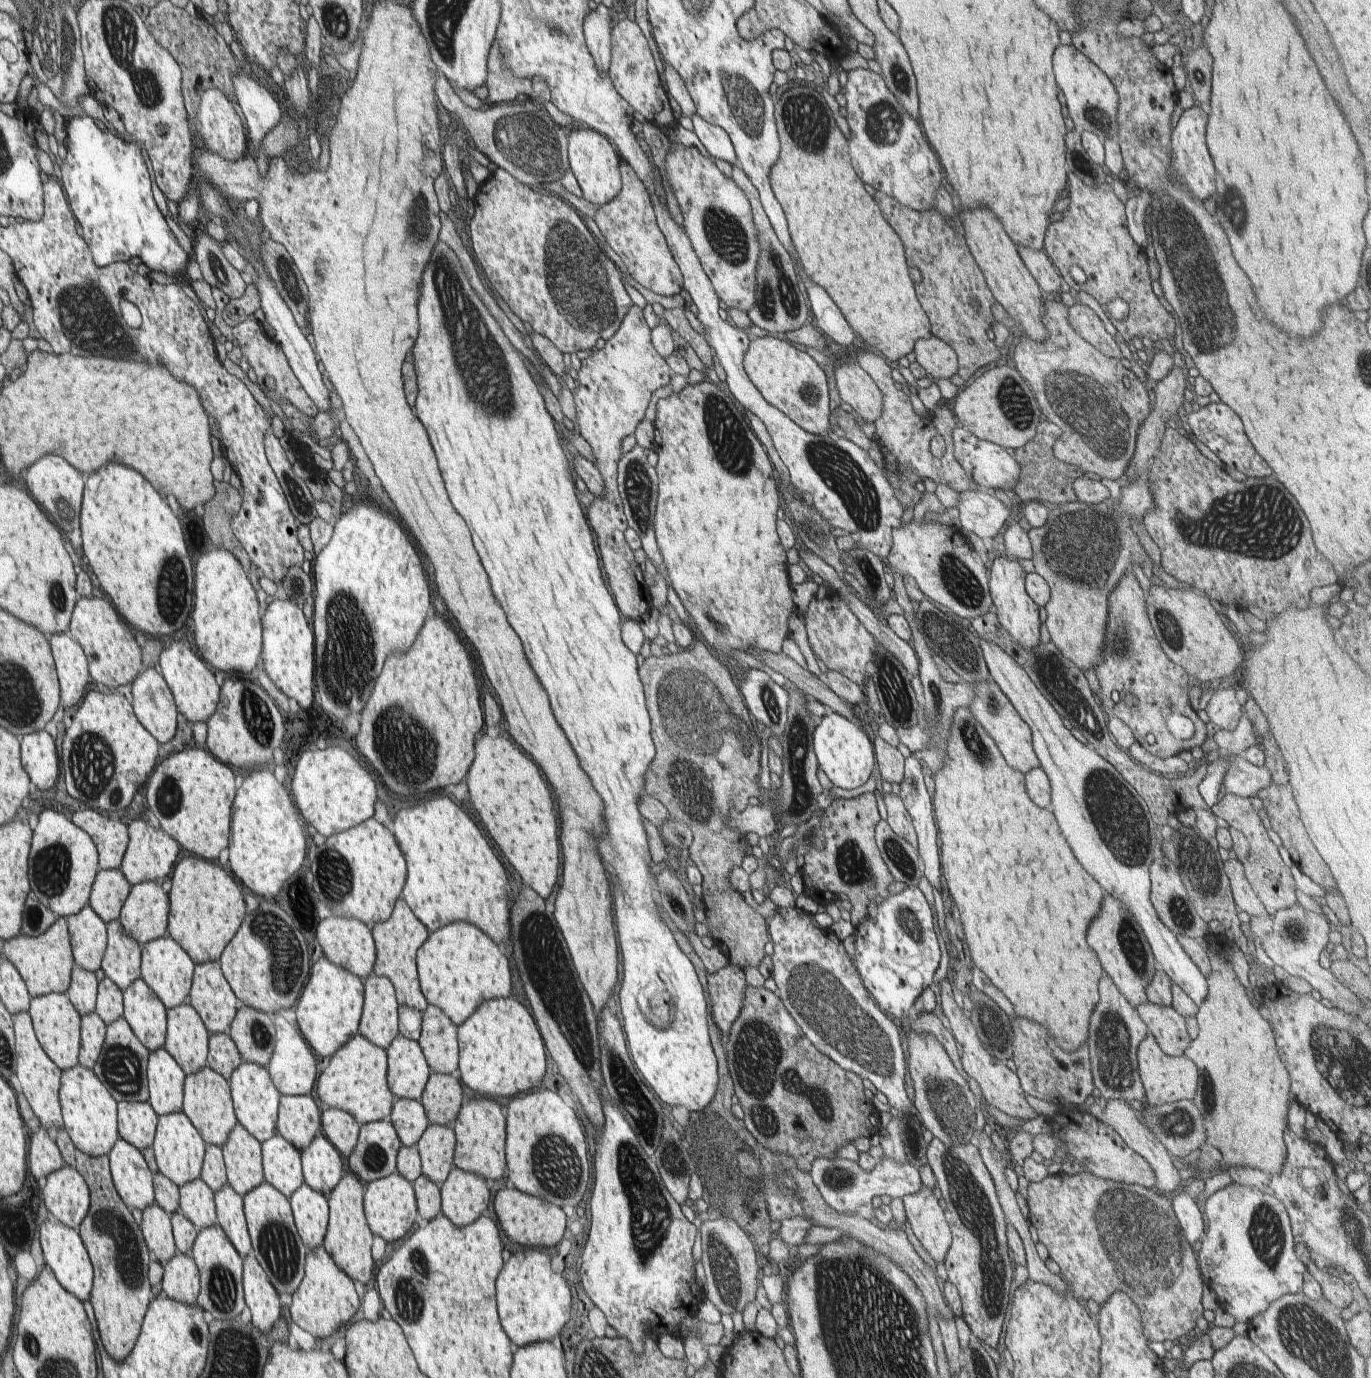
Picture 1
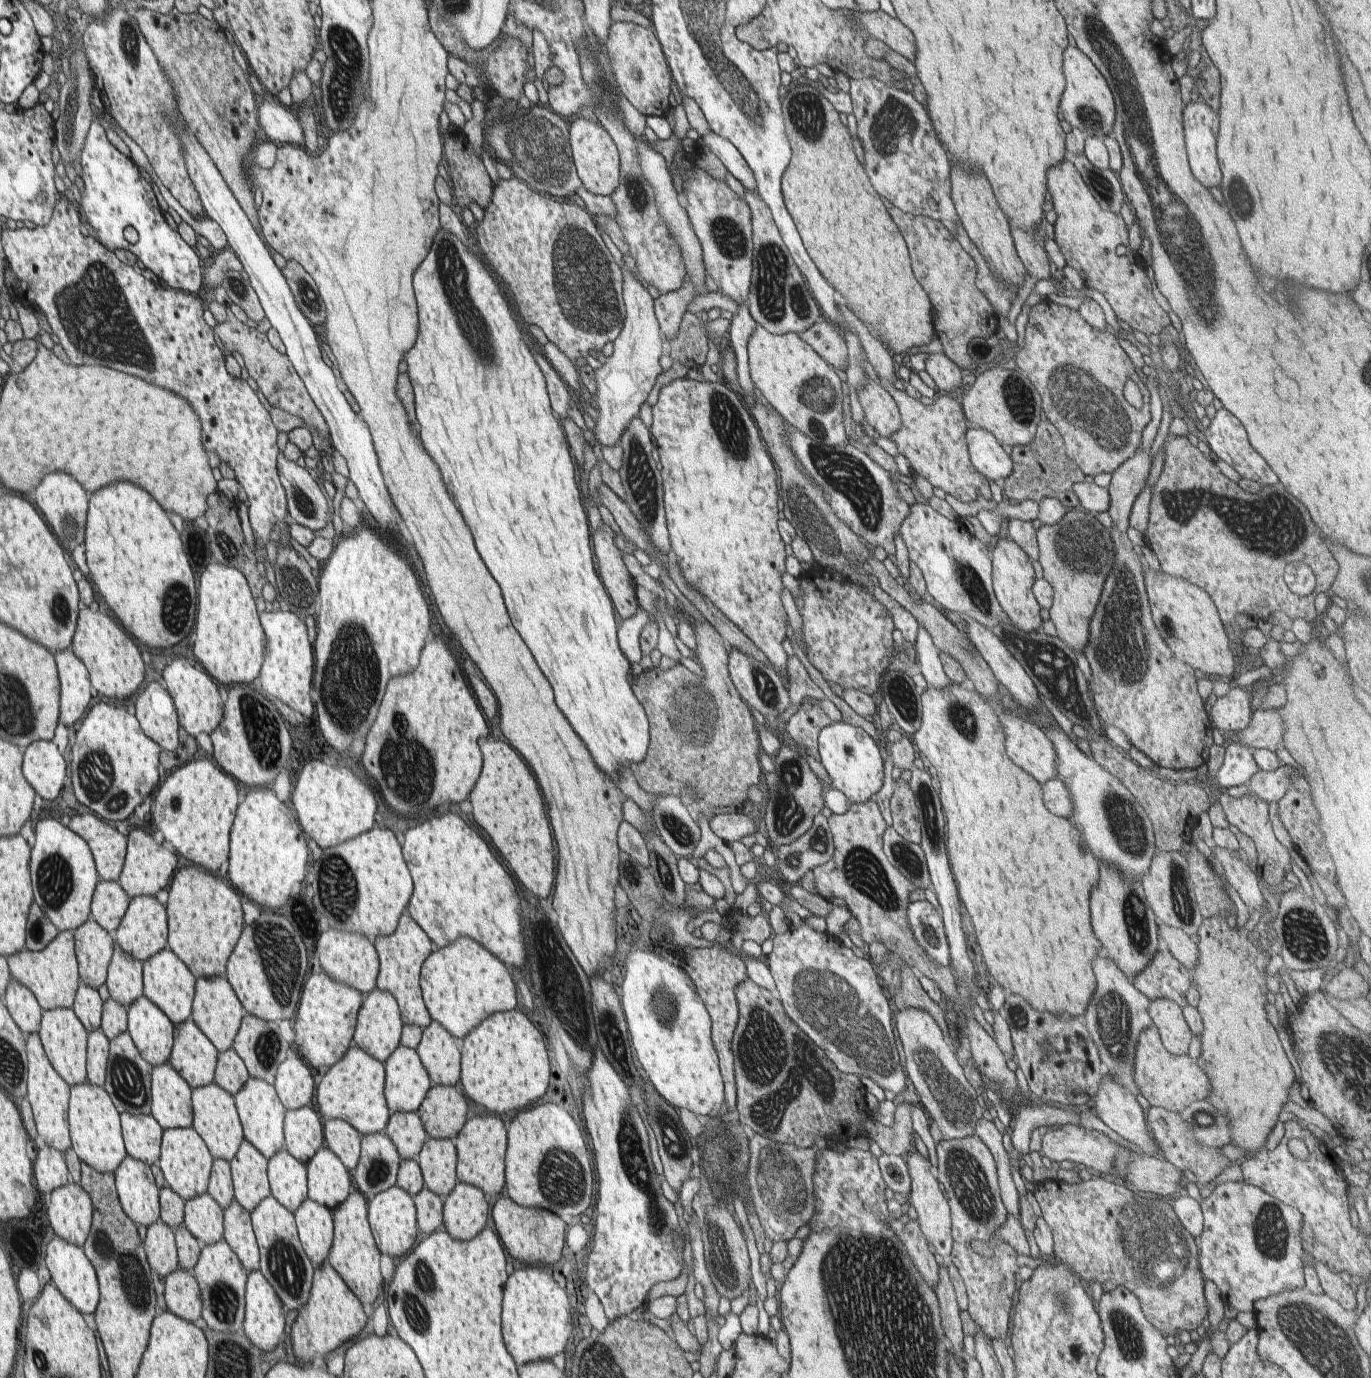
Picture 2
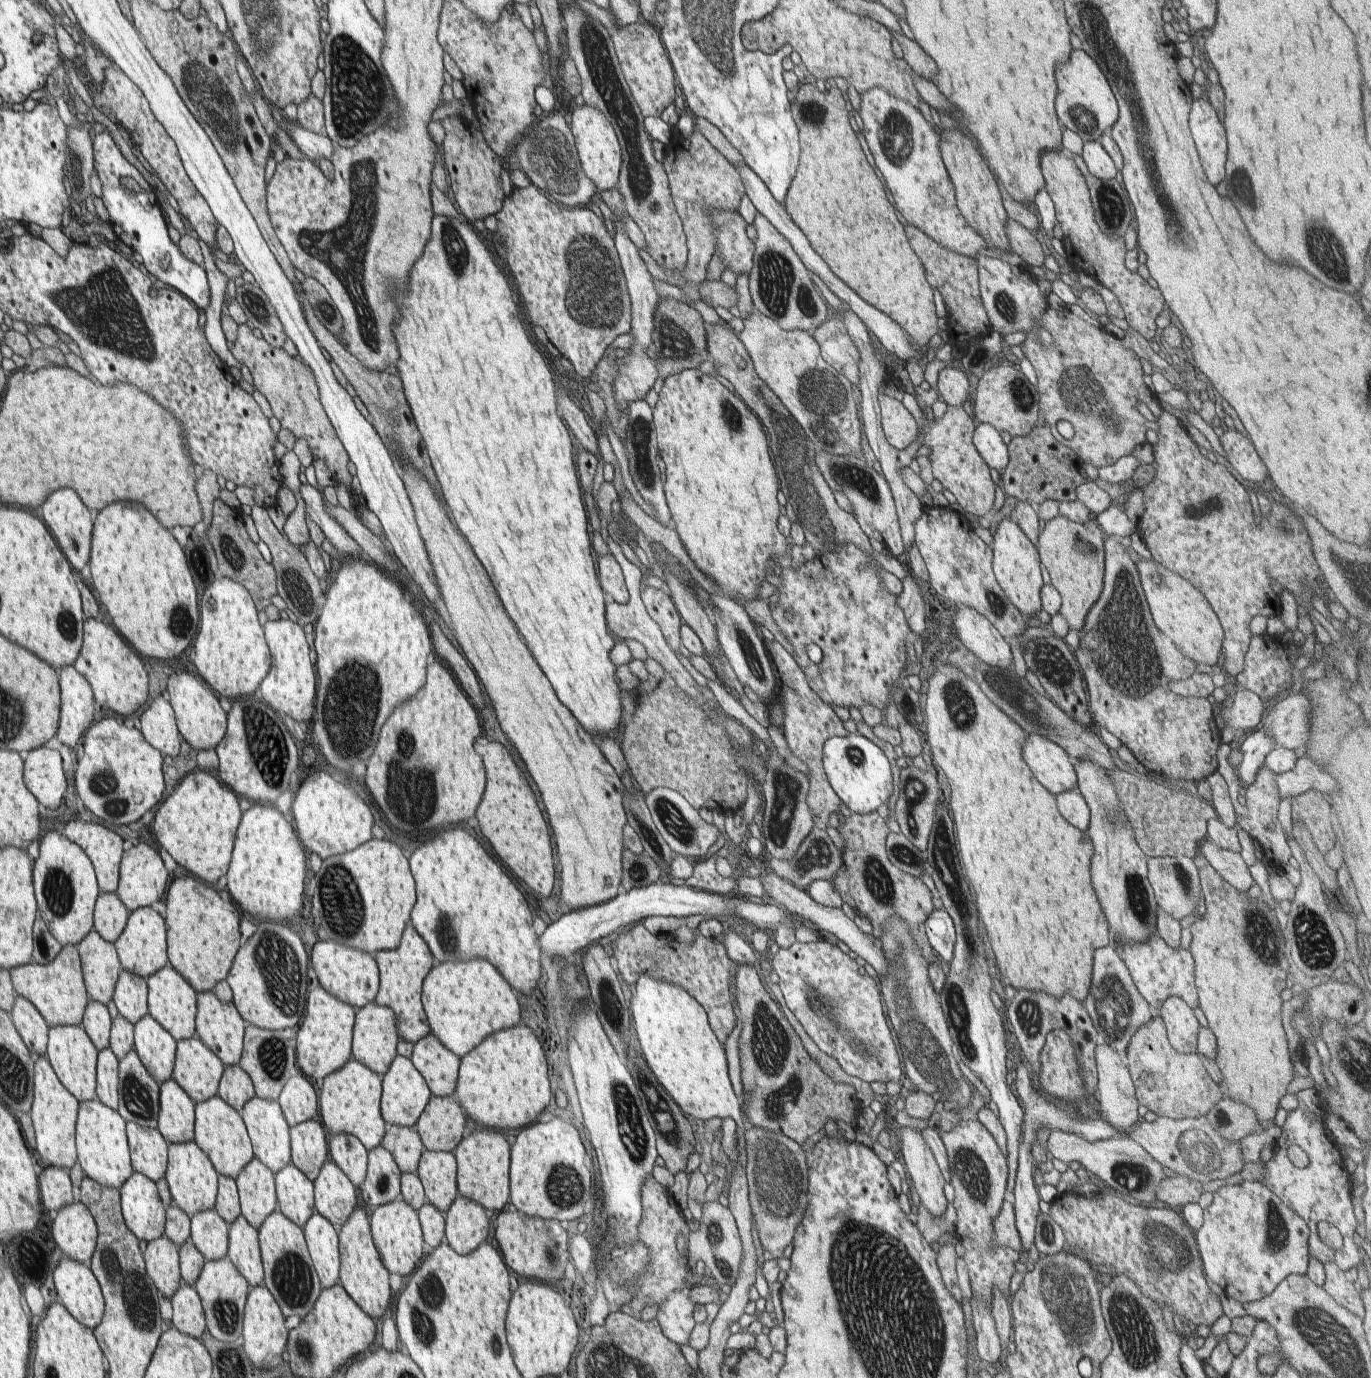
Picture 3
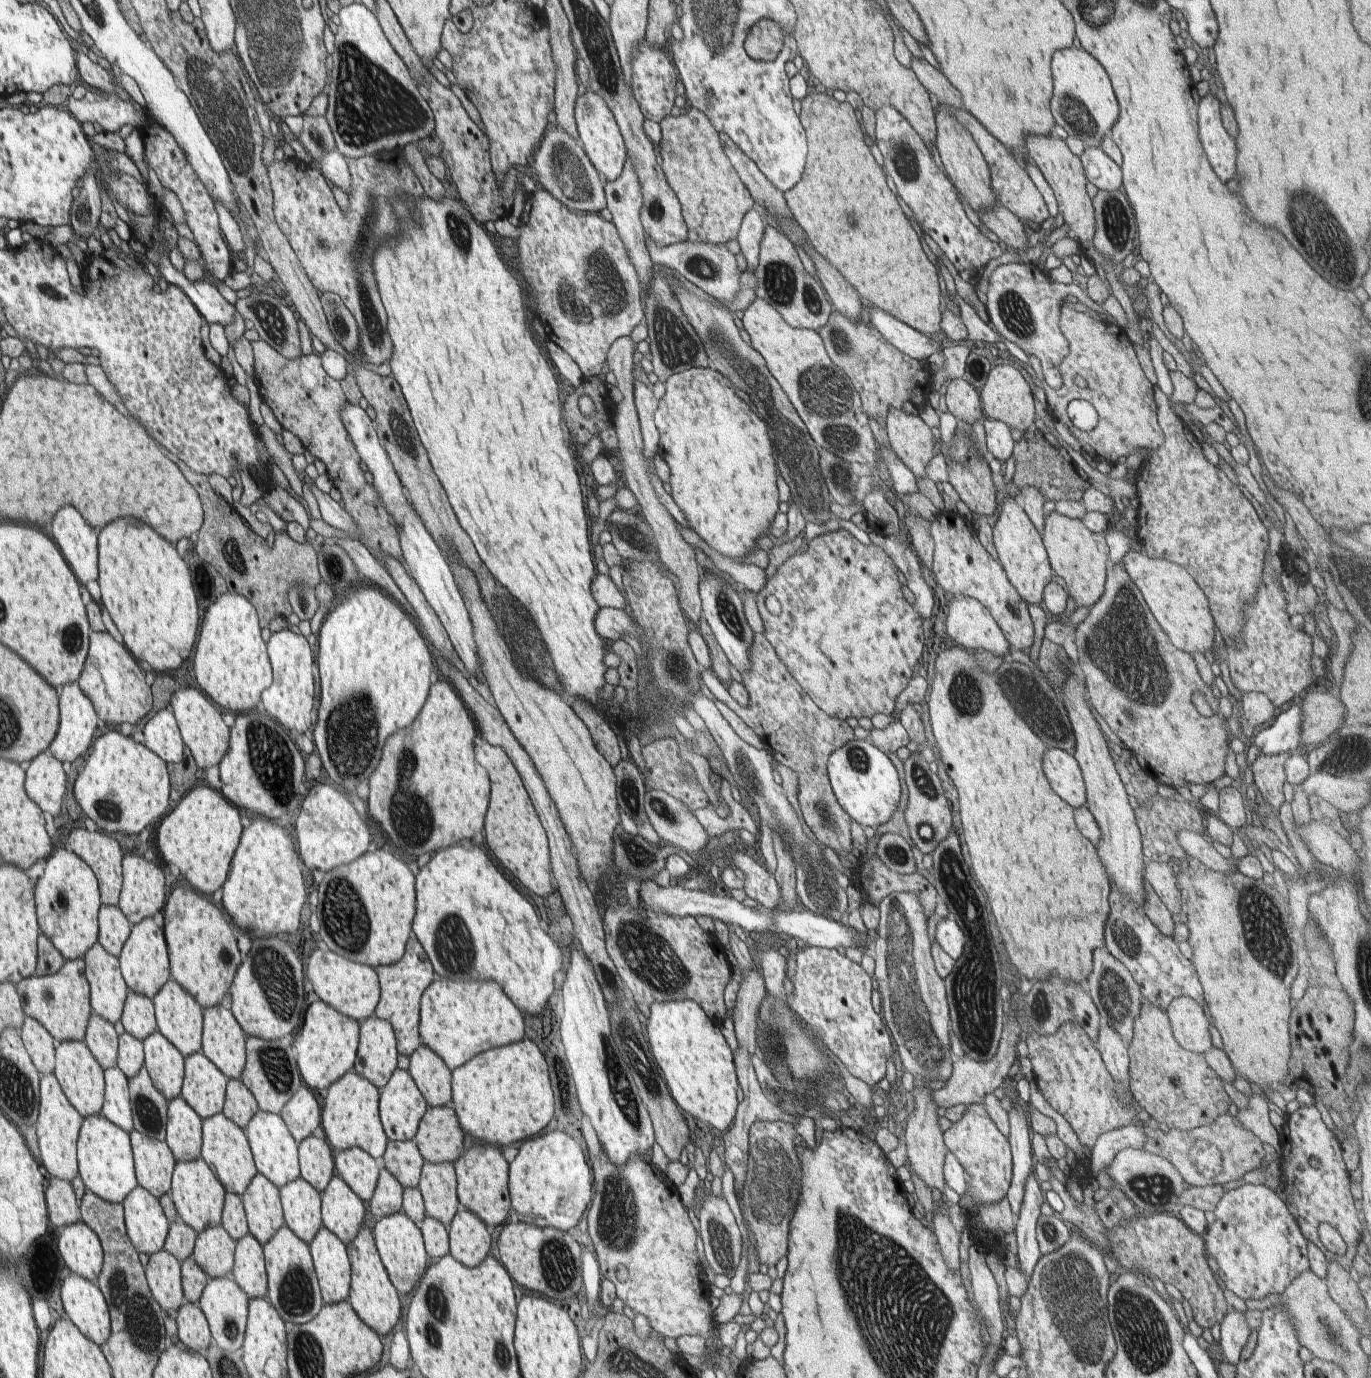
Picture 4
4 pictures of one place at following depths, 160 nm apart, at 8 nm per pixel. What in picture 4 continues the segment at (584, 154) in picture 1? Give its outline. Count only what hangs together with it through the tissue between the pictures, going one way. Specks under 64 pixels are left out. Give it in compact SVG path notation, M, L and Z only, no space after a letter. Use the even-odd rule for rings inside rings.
M587 89L584 94L577 96L577 101L575 102L575 121L580 143L585 148L588 158L596 167L602 179L604 181L616 180L622 174L628 154L625 140L614 118L614 113L610 110L606 101L592 89Z

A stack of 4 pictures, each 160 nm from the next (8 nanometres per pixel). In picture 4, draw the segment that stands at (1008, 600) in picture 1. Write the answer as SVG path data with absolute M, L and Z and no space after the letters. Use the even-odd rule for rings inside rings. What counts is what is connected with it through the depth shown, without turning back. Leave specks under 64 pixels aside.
M1007 496L1003 501L1000 516L993 527L993 543L998 552L999 562L1018 594L1028 604L1040 605L1044 589L1054 574L1042 535L1026 511L1018 505L1015 496Z

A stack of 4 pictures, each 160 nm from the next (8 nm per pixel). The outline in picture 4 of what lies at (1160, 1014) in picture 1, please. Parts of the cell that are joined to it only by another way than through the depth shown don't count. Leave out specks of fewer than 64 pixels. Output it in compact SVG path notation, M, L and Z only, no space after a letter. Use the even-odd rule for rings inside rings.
M1183 996L1175 998L1167 1008L1174 1038L1187 1051L1206 1053L1213 1045L1210 1038L1210 1020L1199 1002Z

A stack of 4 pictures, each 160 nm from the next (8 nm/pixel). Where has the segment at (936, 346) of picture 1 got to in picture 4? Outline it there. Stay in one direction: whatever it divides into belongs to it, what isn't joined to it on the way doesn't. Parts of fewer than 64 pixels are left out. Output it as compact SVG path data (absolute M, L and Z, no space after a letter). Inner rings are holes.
M964 378L950 382L945 395L949 412L958 420L973 425L985 419L979 392Z

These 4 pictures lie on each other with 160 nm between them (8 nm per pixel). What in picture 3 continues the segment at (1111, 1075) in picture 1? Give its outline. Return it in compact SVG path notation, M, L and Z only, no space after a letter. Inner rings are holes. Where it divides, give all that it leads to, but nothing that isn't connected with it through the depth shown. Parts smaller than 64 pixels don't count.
M1114 942L1094 951L1090 992L1083 1000L1083 1005L1096 1025L1099 1039L1108 1041L1122 1056L1125 1056L1132 1035L1155 1013L1136 988Z

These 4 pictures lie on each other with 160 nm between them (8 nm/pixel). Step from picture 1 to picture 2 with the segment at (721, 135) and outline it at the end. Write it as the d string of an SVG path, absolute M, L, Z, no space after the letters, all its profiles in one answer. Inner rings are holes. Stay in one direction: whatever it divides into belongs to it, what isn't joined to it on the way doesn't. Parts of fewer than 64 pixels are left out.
M714 132L704 135L702 140L705 142L706 148L724 163L727 171L743 184L746 191L758 194L757 180L753 170L729 140L718 136Z

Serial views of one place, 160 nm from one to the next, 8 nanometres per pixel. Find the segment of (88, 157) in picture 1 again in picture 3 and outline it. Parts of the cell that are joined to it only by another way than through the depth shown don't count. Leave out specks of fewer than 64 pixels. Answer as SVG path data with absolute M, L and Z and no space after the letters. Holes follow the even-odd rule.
M107 131L98 135L92 134L93 157L95 170L102 182L102 200L108 209L112 227L117 238L120 238L126 246L130 246L133 252L138 252L143 258L144 266L154 274L159 281L181 290L182 294L193 300L204 310L211 304L211 288L204 268L200 268L195 262L188 260L178 246L170 240L166 220L162 216L162 210L158 206L154 189L142 177L142 174L120 153L116 142ZM126 180L134 180L139 184L139 191L134 193L125 188Z

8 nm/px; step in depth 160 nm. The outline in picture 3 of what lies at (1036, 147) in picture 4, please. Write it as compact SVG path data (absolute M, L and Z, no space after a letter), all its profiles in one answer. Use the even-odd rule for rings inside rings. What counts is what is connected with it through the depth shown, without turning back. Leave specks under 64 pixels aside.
M1044 151L1040 156L1041 171L1045 178L1044 188L1053 200L1058 222L1066 236L1062 242L1070 266L1075 270L1083 270L1102 286L1112 290L1119 298L1128 324L1152 343L1154 334L1158 332L1154 320L1166 308L1165 298L1158 288L1151 286L1137 272L1126 268L1124 239L1107 237L1100 230L1095 221L1095 210L1089 195L1089 186L1074 159L1065 157L1056 151Z

